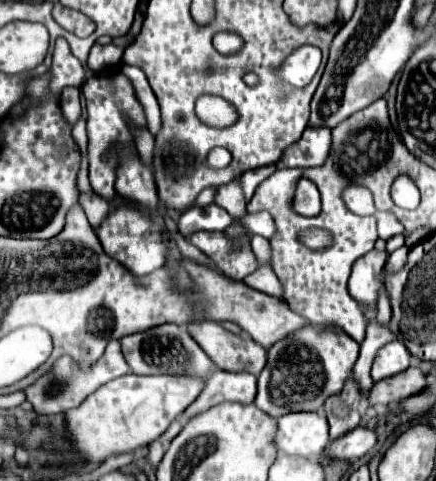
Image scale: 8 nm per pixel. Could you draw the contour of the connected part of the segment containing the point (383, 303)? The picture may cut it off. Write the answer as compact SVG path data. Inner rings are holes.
M385 290L379 294L379 298L377 300L377 322L381 322L381 324L389 324L391 319L391 307L389 298L387 298L387 294L385 294Z

